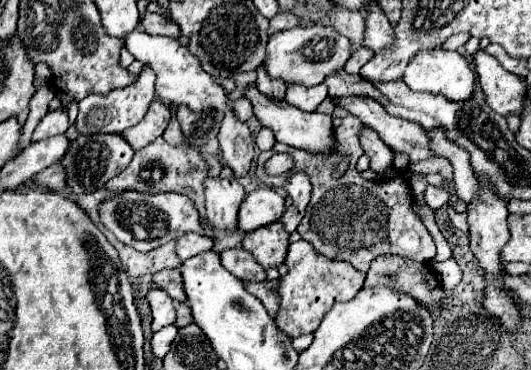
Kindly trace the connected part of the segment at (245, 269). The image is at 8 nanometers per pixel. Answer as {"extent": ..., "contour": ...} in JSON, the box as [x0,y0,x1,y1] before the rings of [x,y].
{"extent":[221,248,267,282],"contour":[[[243,248],[223,250],[221,252],[221,264],[225,266],[225,270],[229,270],[239,280],[253,282],[253,280],[265,280],[267,278],[265,270]]]}

